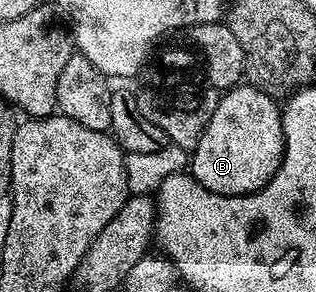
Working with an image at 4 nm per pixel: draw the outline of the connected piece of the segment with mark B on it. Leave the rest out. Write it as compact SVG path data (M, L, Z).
M238 85L224 92L220 96L221 99L217 103L214 111L208 112L209 120L203 129L203 137L199 137L197 147L191 153L191 174L195 181L199 181L199 185L203 185L207 189L211 189L211 193L219 193L220 195L251 195L254 191L263 189L271 181L271 177L275 177L275 173L281 164L281 158L285 155L285 134L283 133L283 125L281 124L282 108L276 103L274 96L268 91L263 91L259 87L252 85Z

